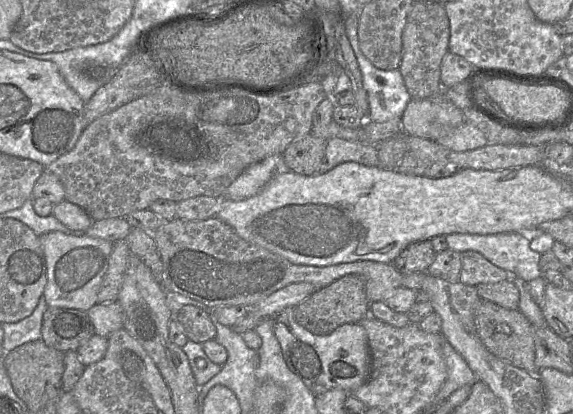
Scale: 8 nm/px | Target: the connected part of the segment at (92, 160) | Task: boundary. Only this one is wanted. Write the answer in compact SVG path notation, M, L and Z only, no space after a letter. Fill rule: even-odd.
M308 82L272 95L257 95L240 89L186 94L162 84L152 93L92 121L84 128L73 149L45 169L59 178L64 187L65 200L81 207L94 221L119 218L133 211L149 209L159 199L176 204L198 196L222 199L227 188L247 167L269 156L281 155L293 141L309 135L313 114L326 97L320 82ZM164 118L179 118L194 125L210 142L214 157L193 163L179 163L160 157L135 143L134 136L141 128Z

